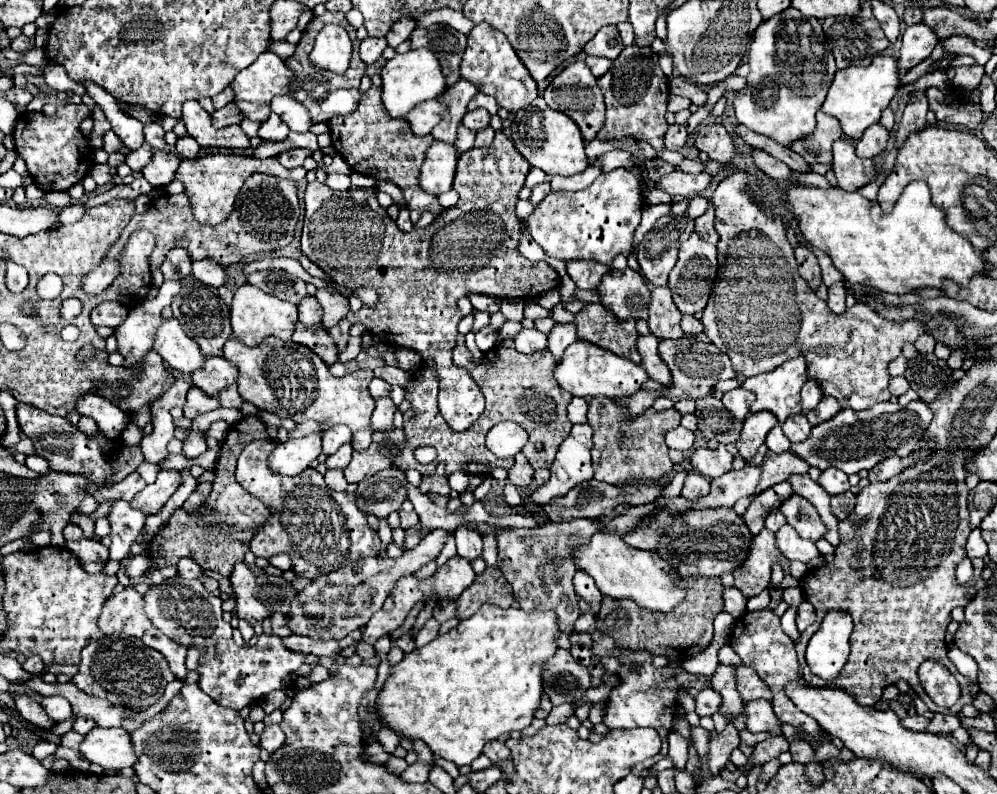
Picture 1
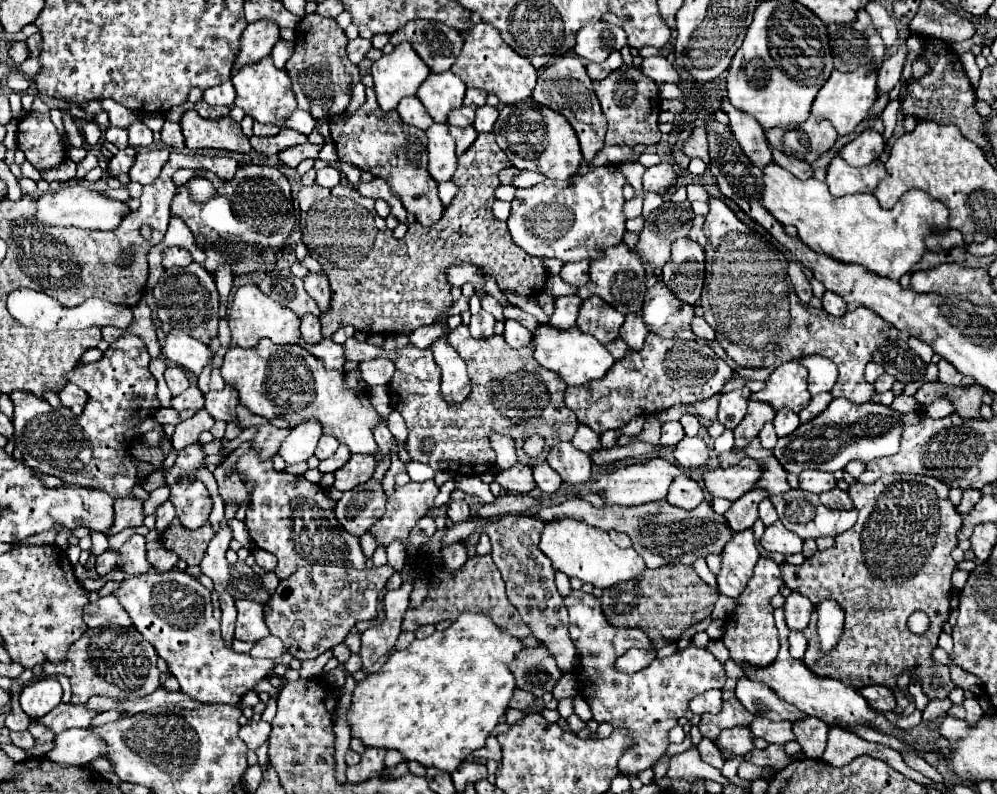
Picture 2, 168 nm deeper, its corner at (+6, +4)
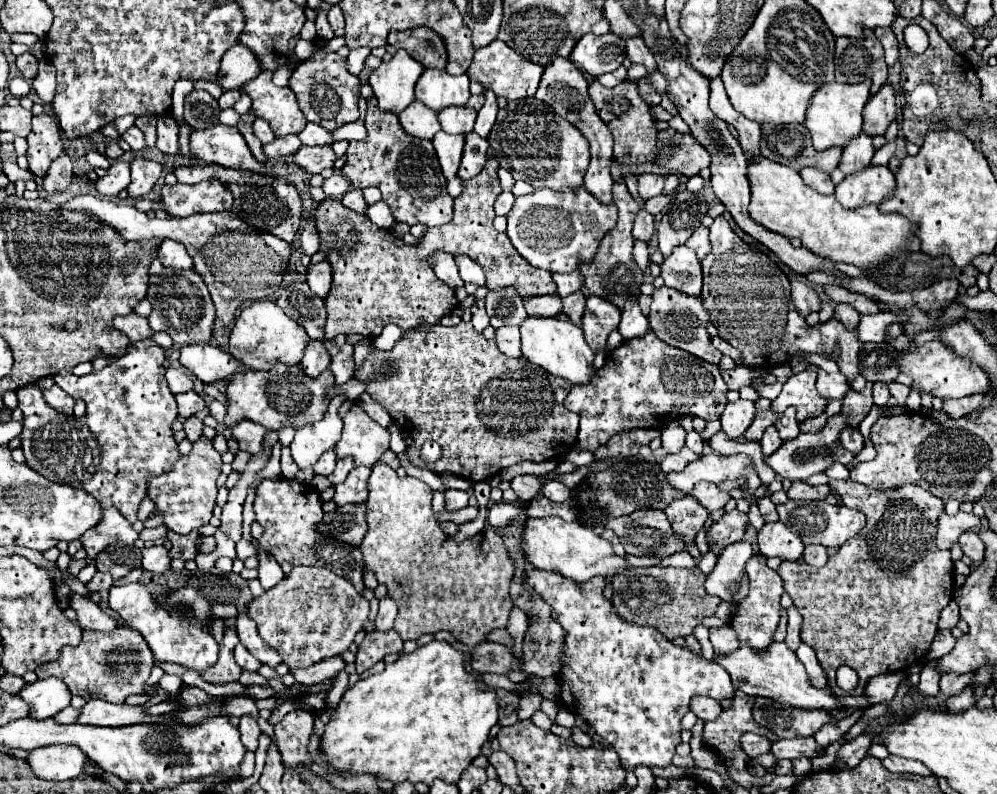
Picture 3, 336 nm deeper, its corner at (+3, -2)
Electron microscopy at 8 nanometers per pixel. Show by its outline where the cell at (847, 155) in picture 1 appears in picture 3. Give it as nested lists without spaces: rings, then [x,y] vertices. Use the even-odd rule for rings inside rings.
[[[867,166],[857,174],[845,176],[835,188],[835,198],[845,208],[879,204],[895,188],[895,176],[887,166]]]

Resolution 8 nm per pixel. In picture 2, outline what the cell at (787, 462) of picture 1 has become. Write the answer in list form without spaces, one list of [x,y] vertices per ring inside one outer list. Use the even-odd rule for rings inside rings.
[[[744,458],[740,460],[738,466],[726,470],[724,468],[706,470],[702,474],[702,480],[712,498],[728,498],[730,502],[734,502],[754,488],[760,474],[762,474],[760,464],[756,464],[756,460]]]

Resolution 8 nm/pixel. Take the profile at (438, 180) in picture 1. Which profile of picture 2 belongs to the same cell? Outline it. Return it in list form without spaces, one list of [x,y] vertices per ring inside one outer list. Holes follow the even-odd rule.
[[[432,124],[426,130],[428,136],[428,172],[436,182],[446,182],[452,178],[456,168],[456,146],[448,132],[448,124]]]

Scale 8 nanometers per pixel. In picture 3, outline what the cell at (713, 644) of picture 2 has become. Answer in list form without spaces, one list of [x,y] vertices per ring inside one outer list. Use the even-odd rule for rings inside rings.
[[[727,626],[727,628],[711,628],[709,638],[711,638],[711,644],[715,648],[715,654],[731,654],[731,652],[735,652],[739,648],[737,636],[735,636],[731,626]]]

